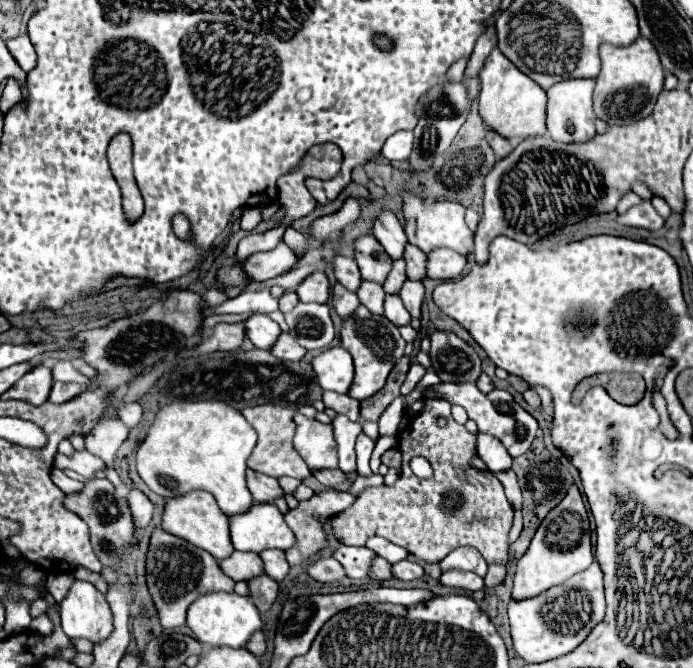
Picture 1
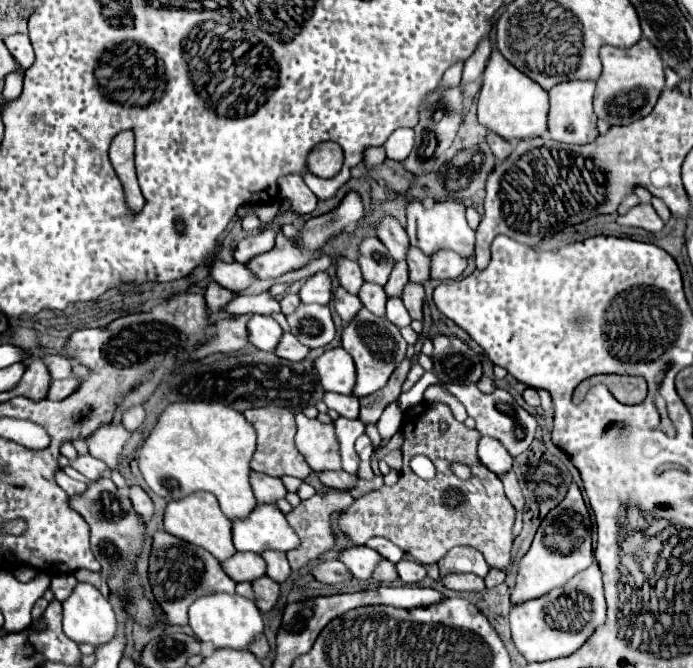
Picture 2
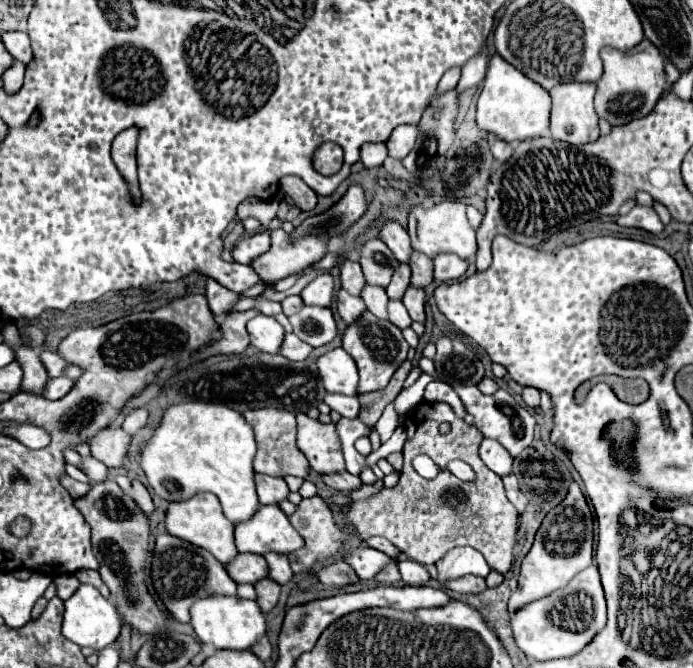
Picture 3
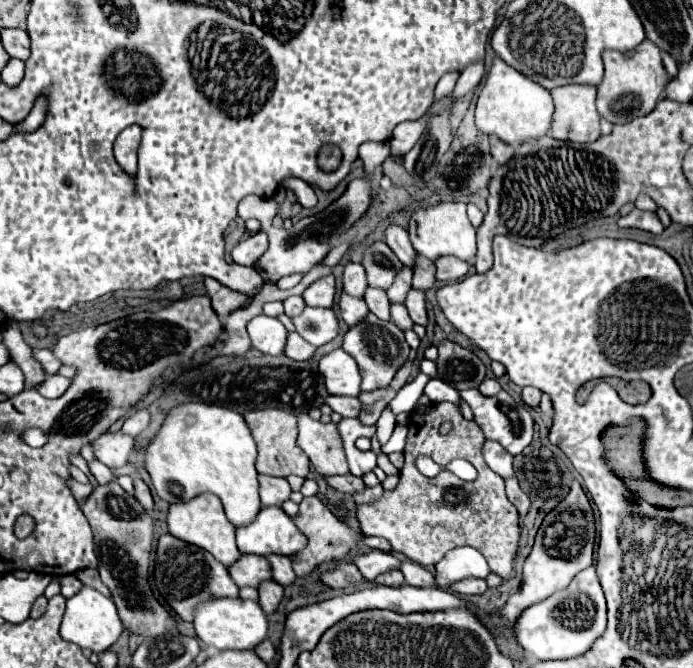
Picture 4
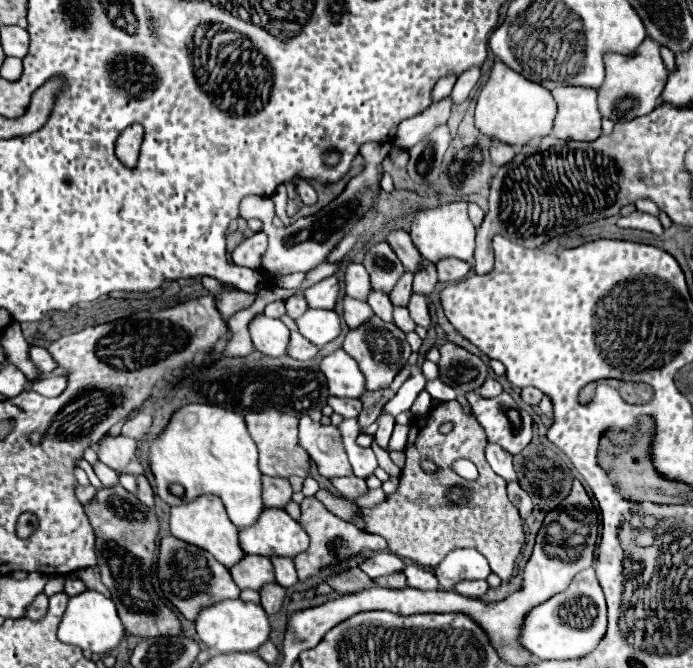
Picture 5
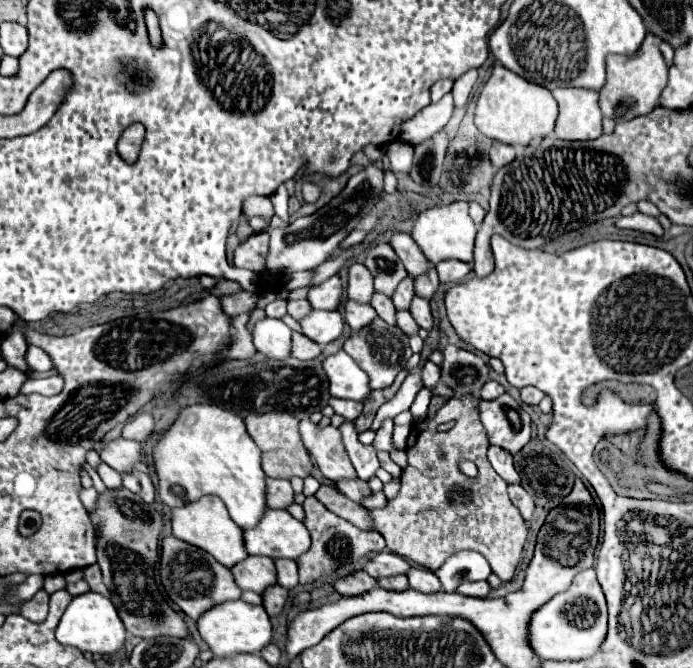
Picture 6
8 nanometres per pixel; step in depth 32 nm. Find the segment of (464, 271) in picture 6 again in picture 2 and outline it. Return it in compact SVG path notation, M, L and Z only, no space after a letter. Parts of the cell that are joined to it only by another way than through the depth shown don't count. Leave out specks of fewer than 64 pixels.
M438 250L430 256L430 278L434 280L454 280L460 278L466 268L466 258L452 250Z

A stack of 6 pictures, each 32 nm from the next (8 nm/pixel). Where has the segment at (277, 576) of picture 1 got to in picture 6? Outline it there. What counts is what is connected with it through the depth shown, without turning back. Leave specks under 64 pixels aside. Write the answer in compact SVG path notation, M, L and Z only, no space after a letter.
M278 558L274 560L276 564L276 576L278 576L278 584L284 588L294 588L298 584L298 568L294 560L284 560Z

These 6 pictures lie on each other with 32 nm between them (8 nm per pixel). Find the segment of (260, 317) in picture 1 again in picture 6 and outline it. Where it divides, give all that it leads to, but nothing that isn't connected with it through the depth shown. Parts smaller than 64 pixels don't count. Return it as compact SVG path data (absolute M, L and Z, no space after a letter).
M262 318L252 328L252 340L258 352L262 352L268 358L284 360L290 356L292 346L292 330L282 322L274 318Z

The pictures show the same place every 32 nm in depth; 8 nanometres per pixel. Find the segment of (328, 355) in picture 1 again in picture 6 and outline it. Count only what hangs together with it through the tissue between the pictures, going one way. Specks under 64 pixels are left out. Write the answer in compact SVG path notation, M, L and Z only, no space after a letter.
M344 350L328 356L322 362L322 368L328 376L330 394L334 398L350 398L364 402L364 398L370 394L366 372Z

